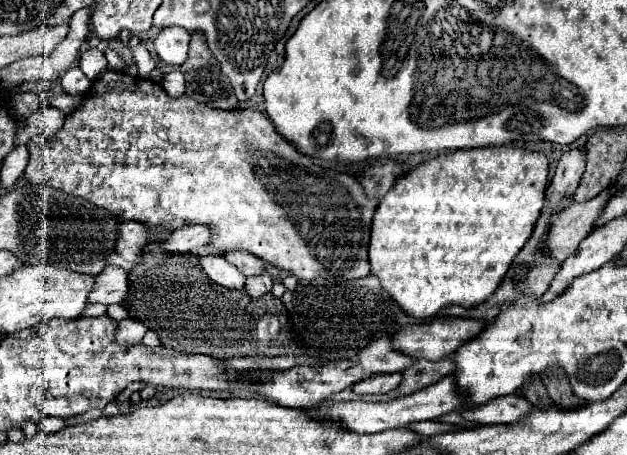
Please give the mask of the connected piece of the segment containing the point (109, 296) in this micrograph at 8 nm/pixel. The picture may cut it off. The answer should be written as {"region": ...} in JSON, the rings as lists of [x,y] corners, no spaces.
{"region":[[[106,267],[100,275],[96,275],[96,285],[90,293],[92,303],[124,303],[128,295],[128,271],[122,267]]]}

